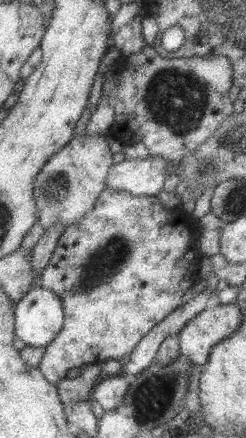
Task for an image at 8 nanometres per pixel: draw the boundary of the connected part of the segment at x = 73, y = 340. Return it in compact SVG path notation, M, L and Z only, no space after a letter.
M106 187L93 208L62 230L39 277L40 287L60 298L64 312L61 331L44 346L42 359L36 366L50 383L57 384L70 368L128 355L153 326L179 306L183 293L197 280L196 260L202 257L197 252L193 226L189 214L179 207L165 208L158 196L140 197Z

